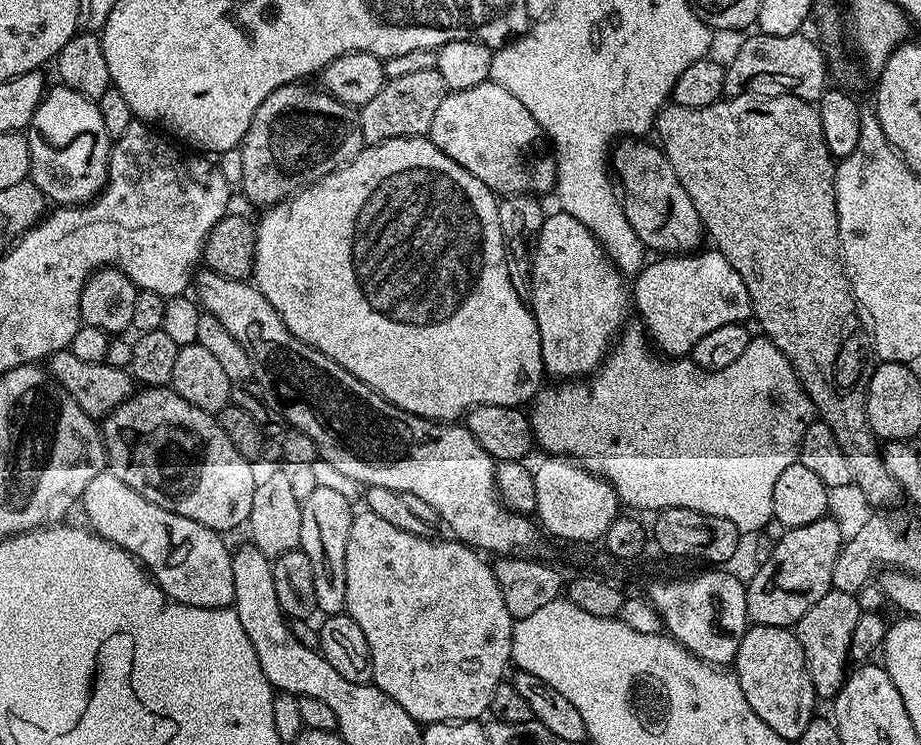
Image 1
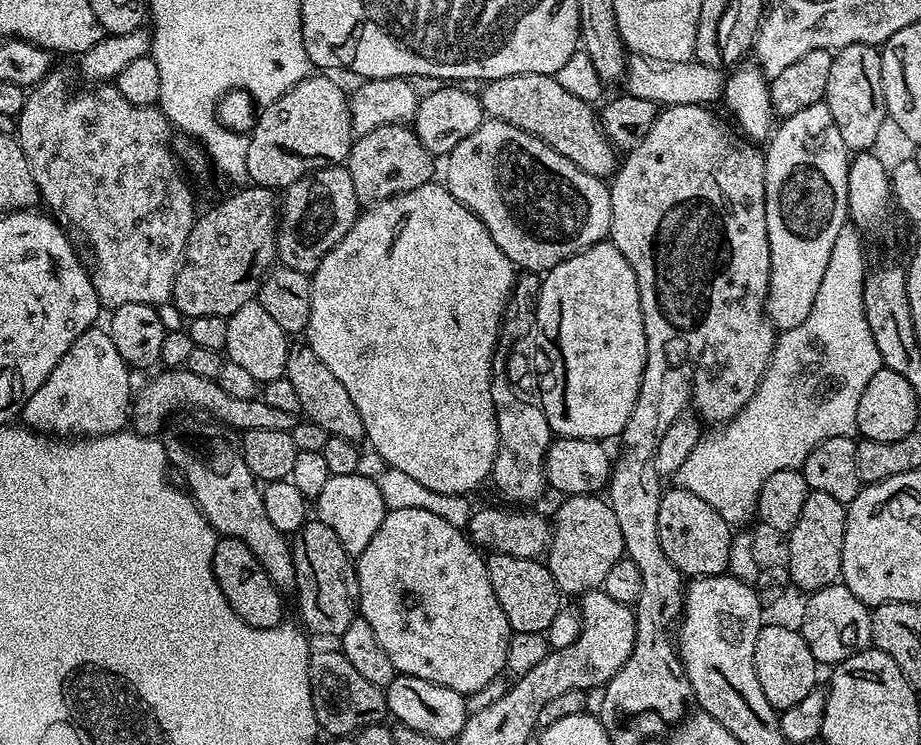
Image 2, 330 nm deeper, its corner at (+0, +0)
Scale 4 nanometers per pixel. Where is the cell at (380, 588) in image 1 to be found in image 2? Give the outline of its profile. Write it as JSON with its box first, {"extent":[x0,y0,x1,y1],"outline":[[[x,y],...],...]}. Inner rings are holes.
{"extent":[355,509,510,694],"outline":[[[394,509],[385,511],[382,526],[378,526],[378,534],[370,538],[370,546],[362,550],[362,554],[355,561],[356,581],[358,582],[358,612],[378,637],[382,650],[386,650],[390,662],[394,662],[397,673],[401,676],[413,676],[422,678],[426,682],[434,682],[438,686],[446,686],[450,690],[458,690],[465,694],[471,694],[482,690],[492,680],[497,679],[506,668],[506,650],[508,649],[508,637],[510,629],[506,622],[506,614],[502,614],[502,606],[498,606],[498,598],[494,598],[494,586],[490,586],[490,574],[485,557],[481,549],[477,548],[461,529],[455,528],[446,522],[444,518],[422,509]]]}

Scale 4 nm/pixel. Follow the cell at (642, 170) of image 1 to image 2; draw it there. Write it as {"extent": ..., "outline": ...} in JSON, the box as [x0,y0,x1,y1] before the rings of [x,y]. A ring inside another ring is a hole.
{"extent":[478,72,618,178],"outline":[[[533,72],[514,74],[487,81],[481,88],[484,89],[479,89],[478,92],[480,105],[491,119],[510,122],[510,126],[518,126],[518,130],[526,130],[532,136],[537,136],[539,140],[558,150],[558,154],[570,158],[574,166],[586,170],[586,174],[608,178],[615,173],[618,152],[601,130],[593,105],[562,90],[555,76],[543,76]]]}

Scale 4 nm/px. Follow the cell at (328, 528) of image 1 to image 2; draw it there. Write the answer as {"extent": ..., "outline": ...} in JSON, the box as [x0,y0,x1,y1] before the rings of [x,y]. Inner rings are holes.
{"extent":[314,472,386,558],"outline":[[[360,472],[354,474],[338,474],[329,476],[326,486],[322,486],[322,494],[314,497],[314,512],[320,521],[334,534],[338,534],[338,542],[342,542],[342,550],[353,558],[358,558],[366,546],[370,546],[370,538],[378,534],[378,526],[382,526],[386,507],[382,492],[372,476],[364,476]]]}

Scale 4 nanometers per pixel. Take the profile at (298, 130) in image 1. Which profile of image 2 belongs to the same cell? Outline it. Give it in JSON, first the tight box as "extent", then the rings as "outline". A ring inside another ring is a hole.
{"extent":[276,167,362,273],"outline":[[[347,167],[317,168],[311,174],[301,175],[282,192],[279,220],[276,226],[276,255],[279,263],[290,270],[313,273],[318,262],[354,226],[362,206],[356,201],[354,182]]]}

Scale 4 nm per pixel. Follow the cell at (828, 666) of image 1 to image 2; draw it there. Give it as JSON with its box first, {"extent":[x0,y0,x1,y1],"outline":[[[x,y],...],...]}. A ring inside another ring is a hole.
{"extent":[798,582,872,666],"outline":[[[842,582],[827,584],[807,597],[804,617],[798,623],[810,654],[814,654],[817,665],[835,666],[850,658],[855,652],[862,652],[872,644],[872,613]]]}

